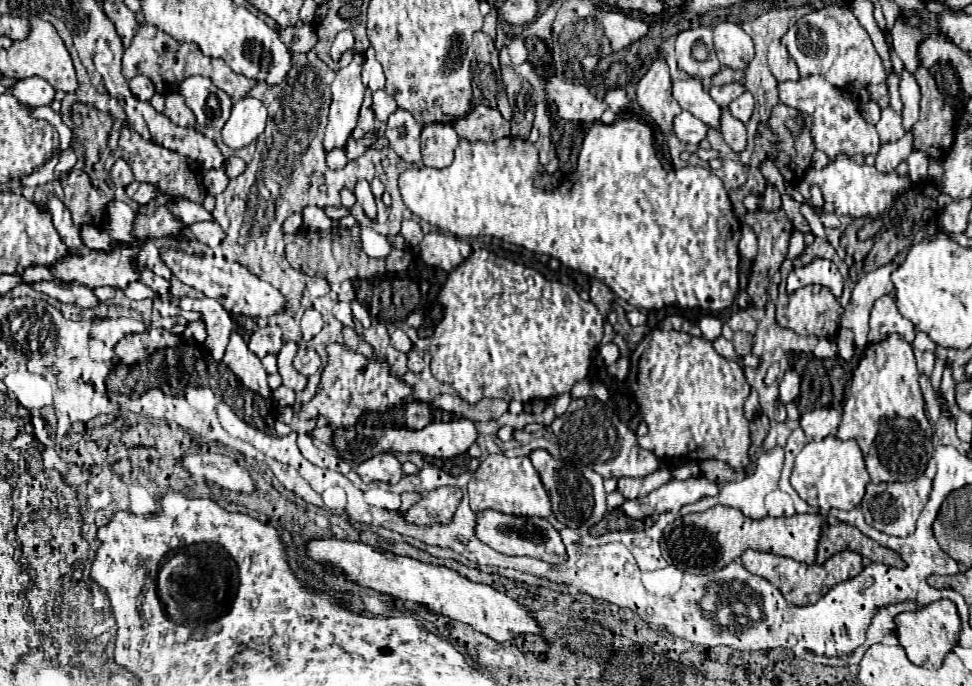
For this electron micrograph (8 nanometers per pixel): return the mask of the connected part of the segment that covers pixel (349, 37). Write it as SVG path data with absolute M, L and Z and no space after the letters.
M343 30L335 36L331 52L347 52L353 46L353 34L349 30Z

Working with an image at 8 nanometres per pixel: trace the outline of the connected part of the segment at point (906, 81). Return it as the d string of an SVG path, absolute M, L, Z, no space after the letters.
M907 70L901 72L899 92L901 92L901 100L903 100L903 127L909 132L919 116L921 92L919 92L919 84L915 82L915 76Z

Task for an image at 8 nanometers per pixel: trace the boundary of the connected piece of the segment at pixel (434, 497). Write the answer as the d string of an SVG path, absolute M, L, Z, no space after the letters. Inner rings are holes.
M445 486L431 492L421 492L421 500L415 502L401 516L405 522L417 526L449 524L459 504L461 504L461 490L455 486Z

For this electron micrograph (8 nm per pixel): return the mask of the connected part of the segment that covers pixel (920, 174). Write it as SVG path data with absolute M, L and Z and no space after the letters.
M913 152L909 158L907 158L907 166L909 166L909 178L913 182L919 182L925 178L925 170L927 170L927 164L929 164L929 158L923 154L923 152Z

